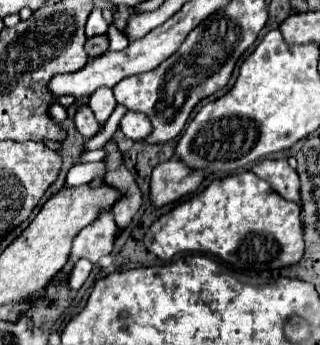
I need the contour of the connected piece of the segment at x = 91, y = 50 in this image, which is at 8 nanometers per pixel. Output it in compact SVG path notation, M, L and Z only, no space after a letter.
M98 34L86 40L86 54L90 58L96 58L100 54L104 54L108 50L108 36L106 34Z

